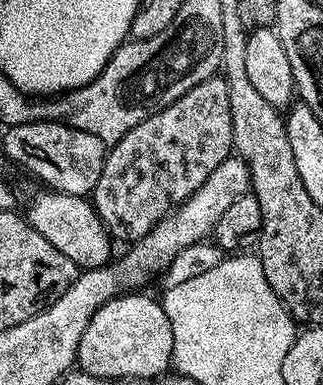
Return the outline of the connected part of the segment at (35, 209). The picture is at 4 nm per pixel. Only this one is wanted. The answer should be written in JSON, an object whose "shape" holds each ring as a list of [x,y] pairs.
{"shape":[[[41,190],[30,200],[30,205],[24,209],[26,221],[36,229],[60,254],[72,258],[82,270],[97,270],[111,263],[110,244],[112,237],[106,225],[103,224],[93,203],[85,196],[73,196],[63,192]]]}

